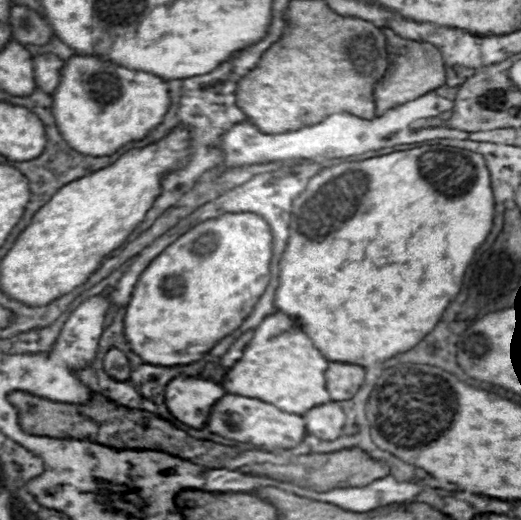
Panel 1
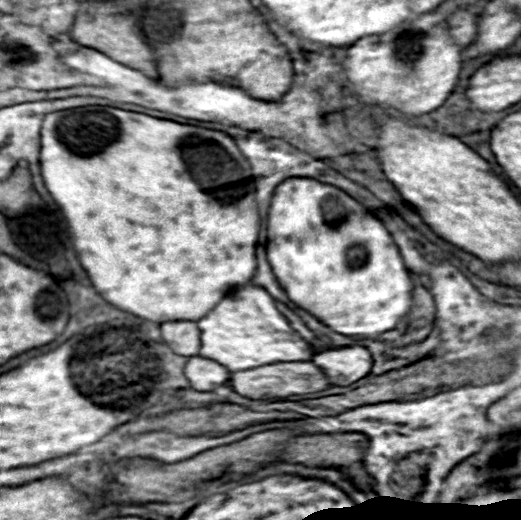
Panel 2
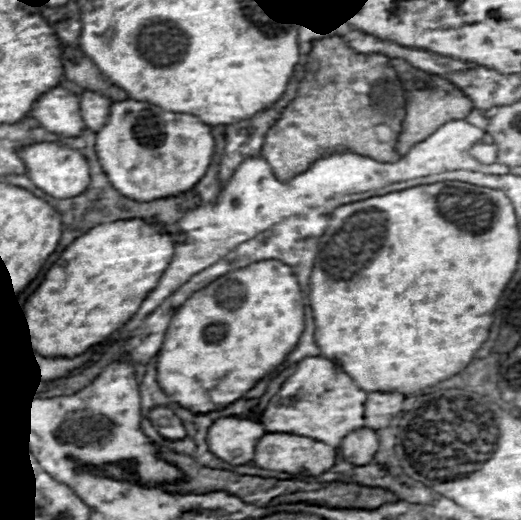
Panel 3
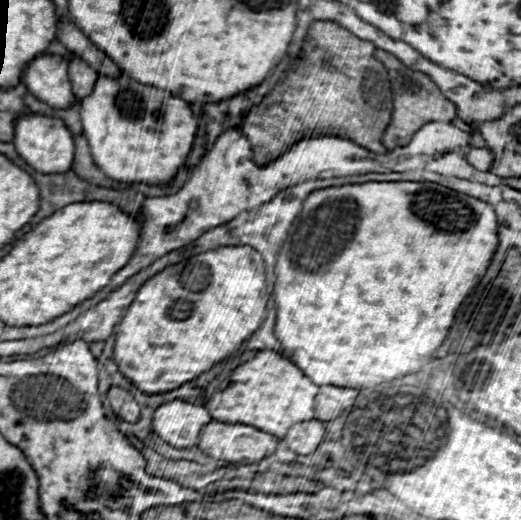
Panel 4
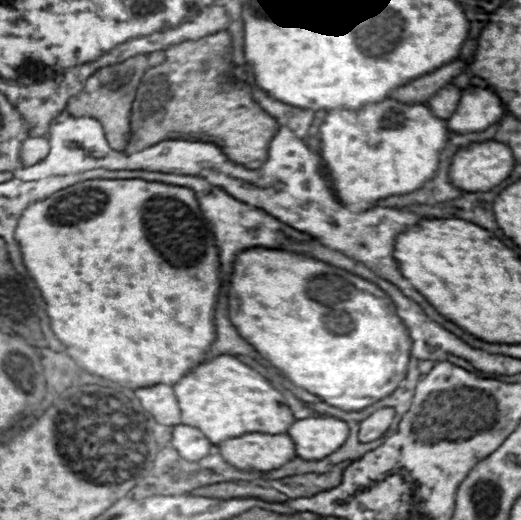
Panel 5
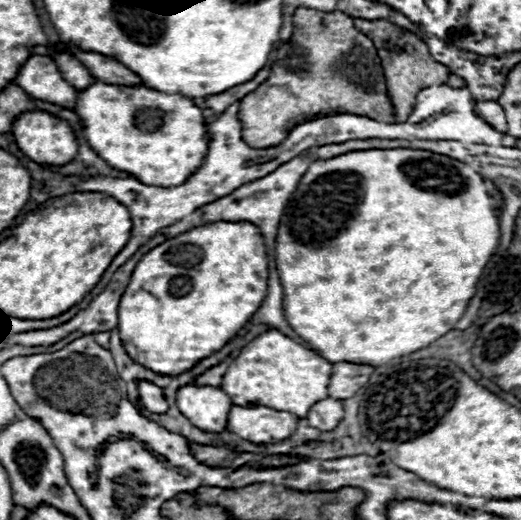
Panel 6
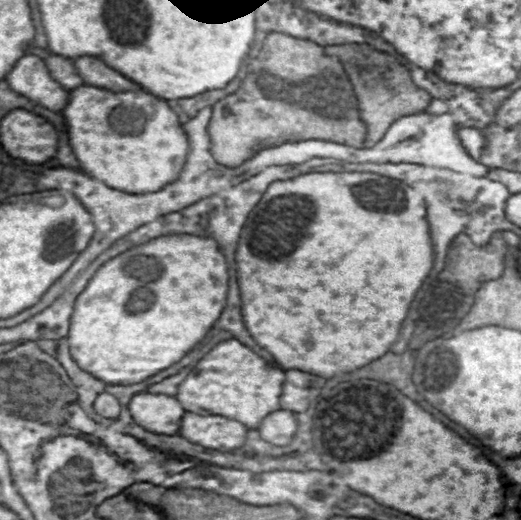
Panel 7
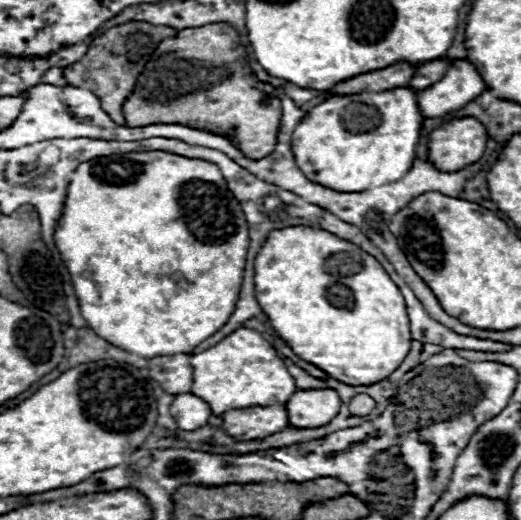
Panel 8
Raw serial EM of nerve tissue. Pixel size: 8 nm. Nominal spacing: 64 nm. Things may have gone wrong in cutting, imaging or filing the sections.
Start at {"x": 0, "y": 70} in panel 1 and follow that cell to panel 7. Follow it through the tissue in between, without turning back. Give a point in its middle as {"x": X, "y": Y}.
{"x": 29, "y": 78}

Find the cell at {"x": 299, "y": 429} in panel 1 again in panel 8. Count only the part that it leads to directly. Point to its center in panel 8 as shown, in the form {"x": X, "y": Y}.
{"x": 251, "y": 423}

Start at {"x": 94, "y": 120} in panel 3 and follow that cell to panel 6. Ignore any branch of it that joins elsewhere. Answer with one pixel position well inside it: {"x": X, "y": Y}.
{"x": 76, "y": 75}

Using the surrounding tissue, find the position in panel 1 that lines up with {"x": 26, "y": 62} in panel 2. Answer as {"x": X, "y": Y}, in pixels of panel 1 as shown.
{"x": 491, "y": 105}

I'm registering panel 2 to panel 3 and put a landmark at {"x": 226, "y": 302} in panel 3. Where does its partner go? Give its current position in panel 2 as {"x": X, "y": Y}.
{"x": 340, "y": 220}

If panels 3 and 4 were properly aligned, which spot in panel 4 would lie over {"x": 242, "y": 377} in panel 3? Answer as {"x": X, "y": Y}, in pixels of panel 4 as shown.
{"x": 198, "y": 357}

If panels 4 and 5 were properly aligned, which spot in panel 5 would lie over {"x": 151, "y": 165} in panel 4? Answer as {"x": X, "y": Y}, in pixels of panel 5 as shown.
{"x": 374, "y": 174}

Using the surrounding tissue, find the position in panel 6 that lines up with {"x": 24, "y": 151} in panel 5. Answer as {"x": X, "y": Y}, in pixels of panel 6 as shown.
{"x": 493, "y": 117}

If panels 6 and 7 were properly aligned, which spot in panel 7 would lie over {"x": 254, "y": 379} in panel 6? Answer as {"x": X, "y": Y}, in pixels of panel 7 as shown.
{"x": 209, "y": 387}

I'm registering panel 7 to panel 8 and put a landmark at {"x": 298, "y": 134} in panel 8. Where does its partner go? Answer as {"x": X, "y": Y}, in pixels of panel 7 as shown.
{"x": 193, "y": 143}

